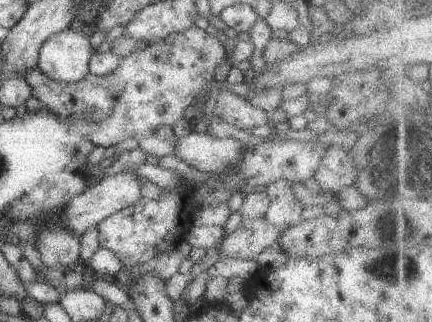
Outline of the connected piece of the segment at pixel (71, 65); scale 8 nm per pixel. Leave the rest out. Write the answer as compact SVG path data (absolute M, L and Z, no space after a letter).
M66 29L50 37L40 49L37 69L50 80L75 83L89 75L93 51L90 38Z

